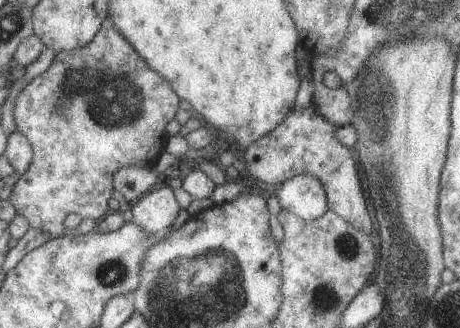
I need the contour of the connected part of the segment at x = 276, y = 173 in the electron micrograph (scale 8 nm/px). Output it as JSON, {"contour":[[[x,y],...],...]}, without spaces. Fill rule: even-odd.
{"contour":[[[315,103],[309,108],[299,108],[295,105],[292,113],[273,132],[266,134],[253,146],[242,151],[241,155],[247,169],[246,176],[228,179],[225,184],[217,185],[212,196],[214,204],[220,205],[235,200],[238,196],[249,192],[252,179],[277,186],[299,174],[313,174],[325,186],[327,198],[329,198],[329,209],[377,240],[375,234],[378,233],[373,232],[375,228],[369,214],[369,202],[363,194],[360,163],[356,152],[337,138],[337,128],[338,126],[333,124],[332,120],[321,114]]]}

